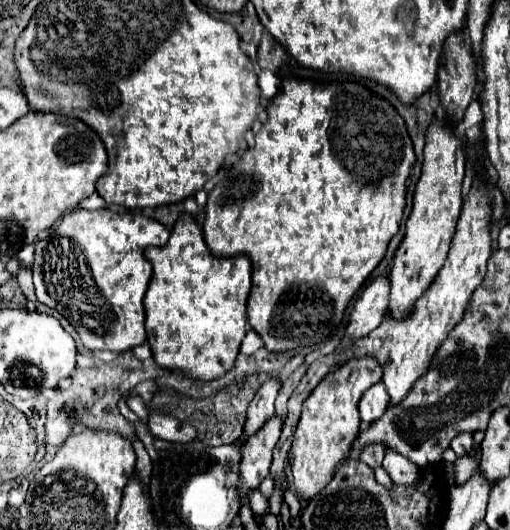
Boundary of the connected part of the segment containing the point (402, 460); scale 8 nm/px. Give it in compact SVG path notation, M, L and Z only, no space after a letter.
M387 449L385 459L383 459L383 469L389 473L389 477L393 479L395 485L415 485L419 479L419 467L415 463L411 463L407 457L399 455L393 449Z

